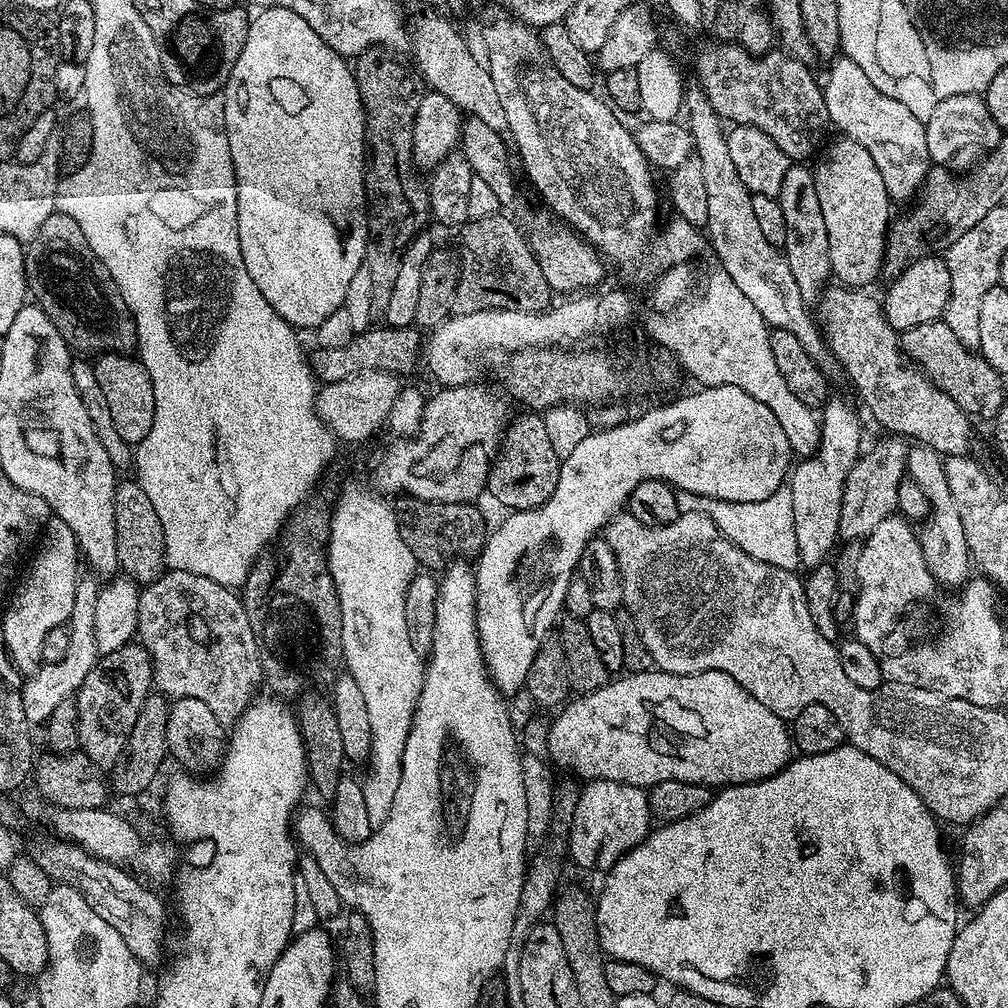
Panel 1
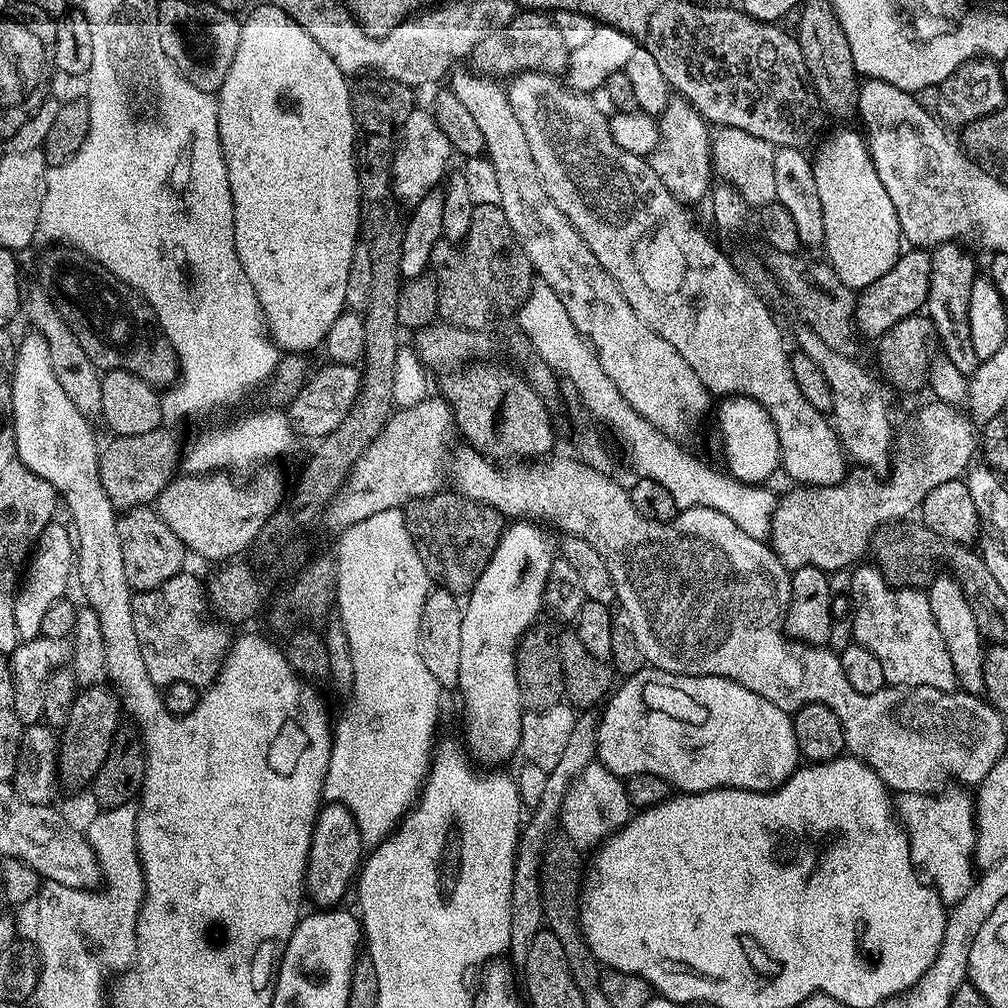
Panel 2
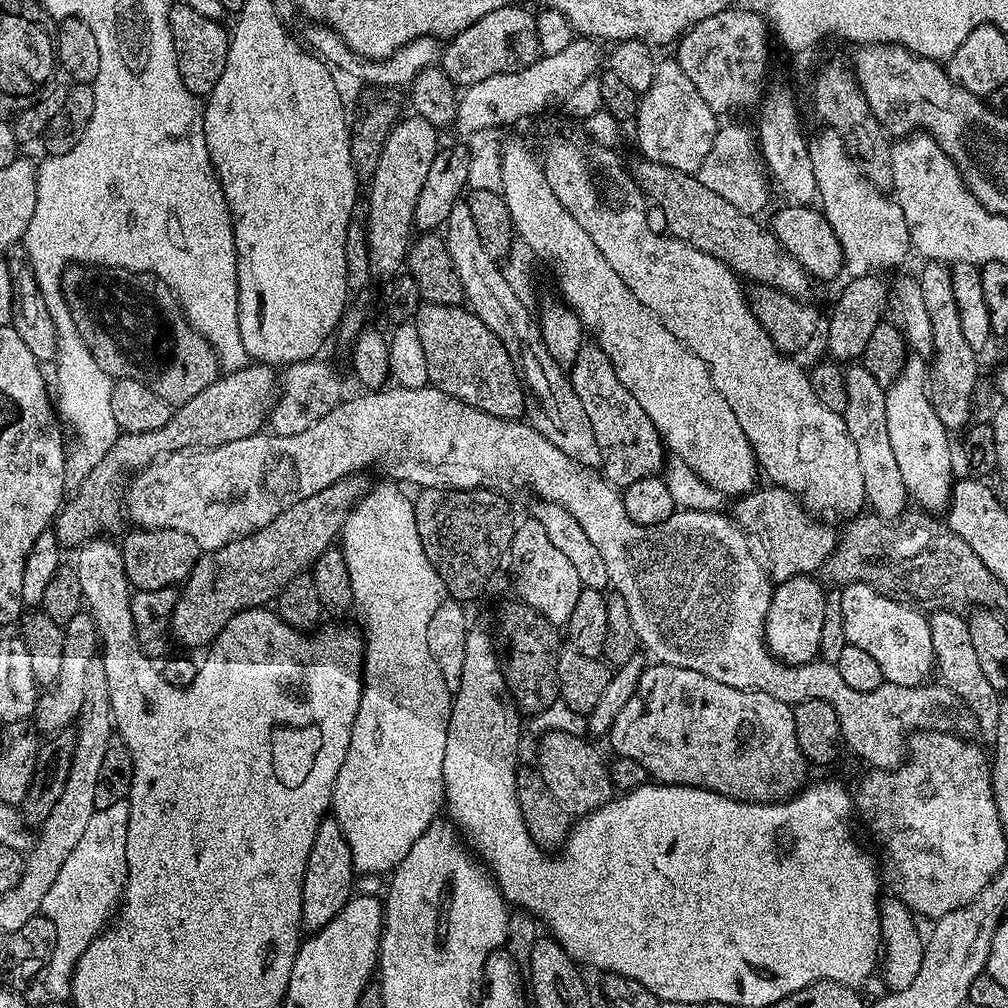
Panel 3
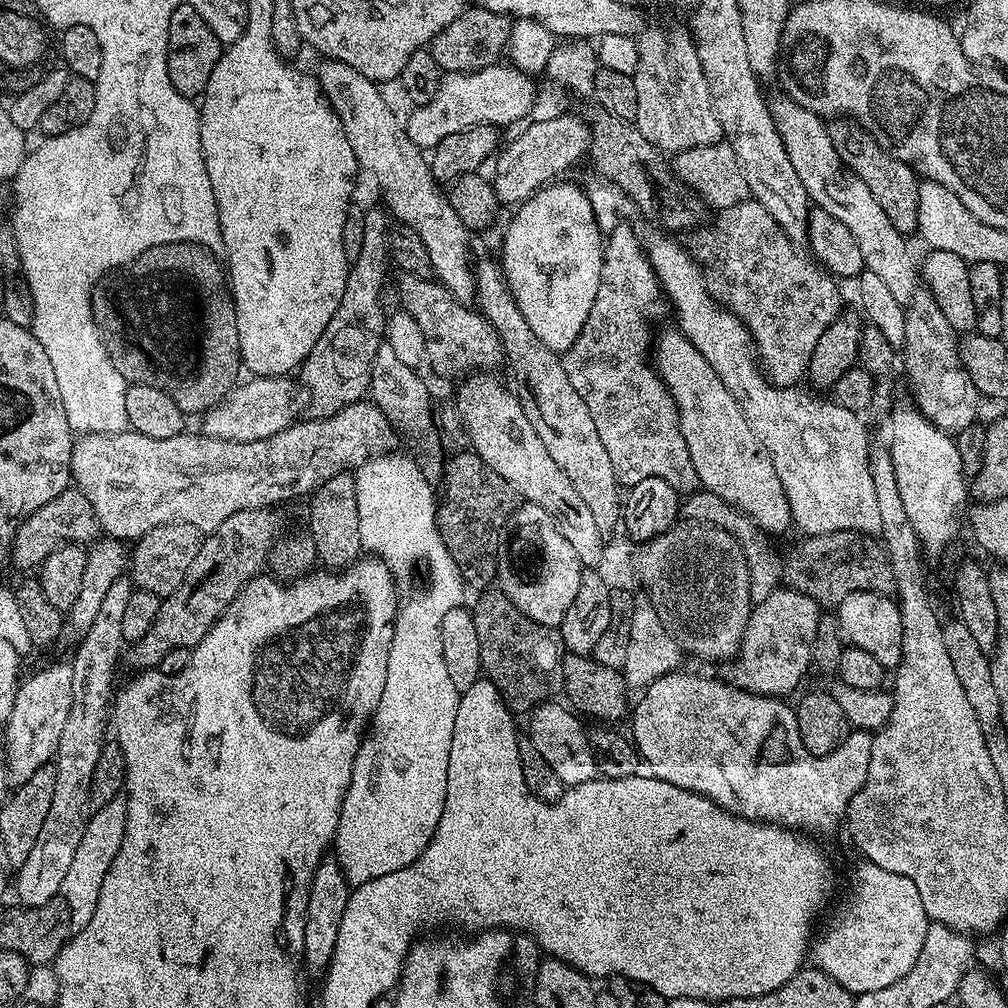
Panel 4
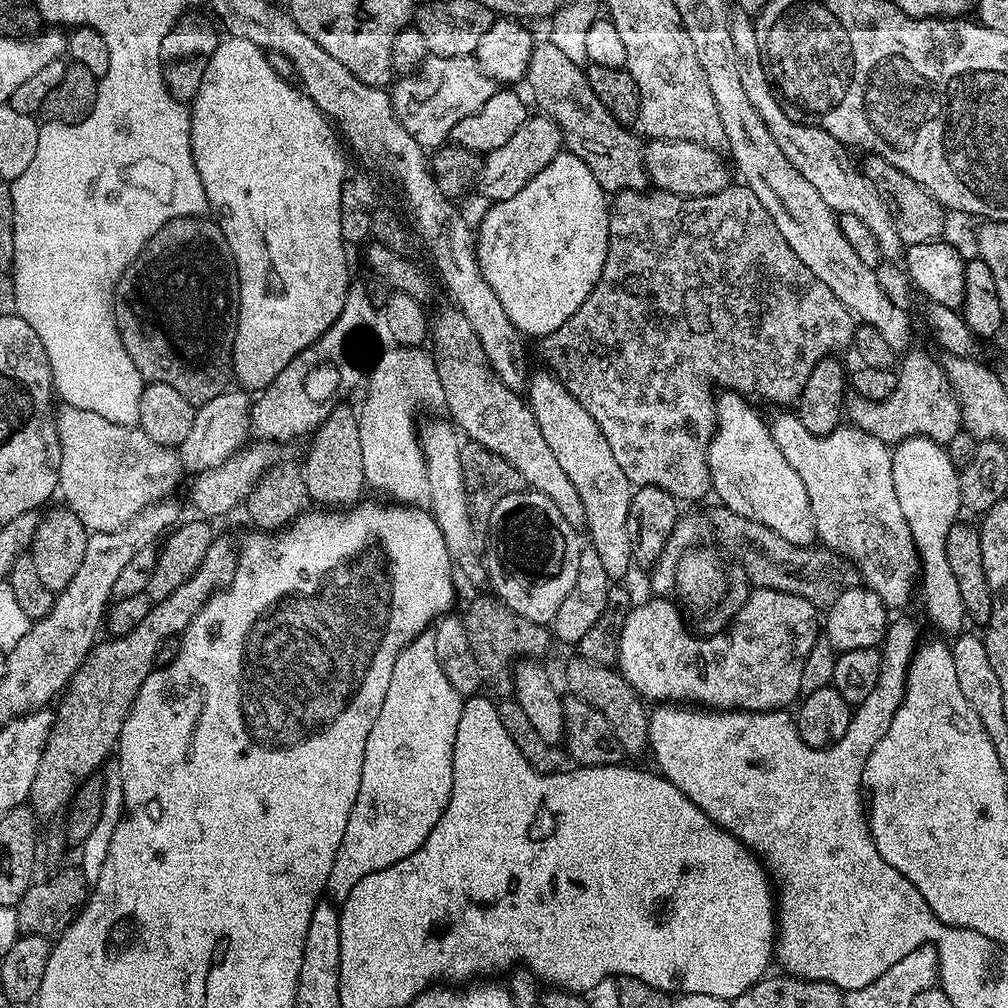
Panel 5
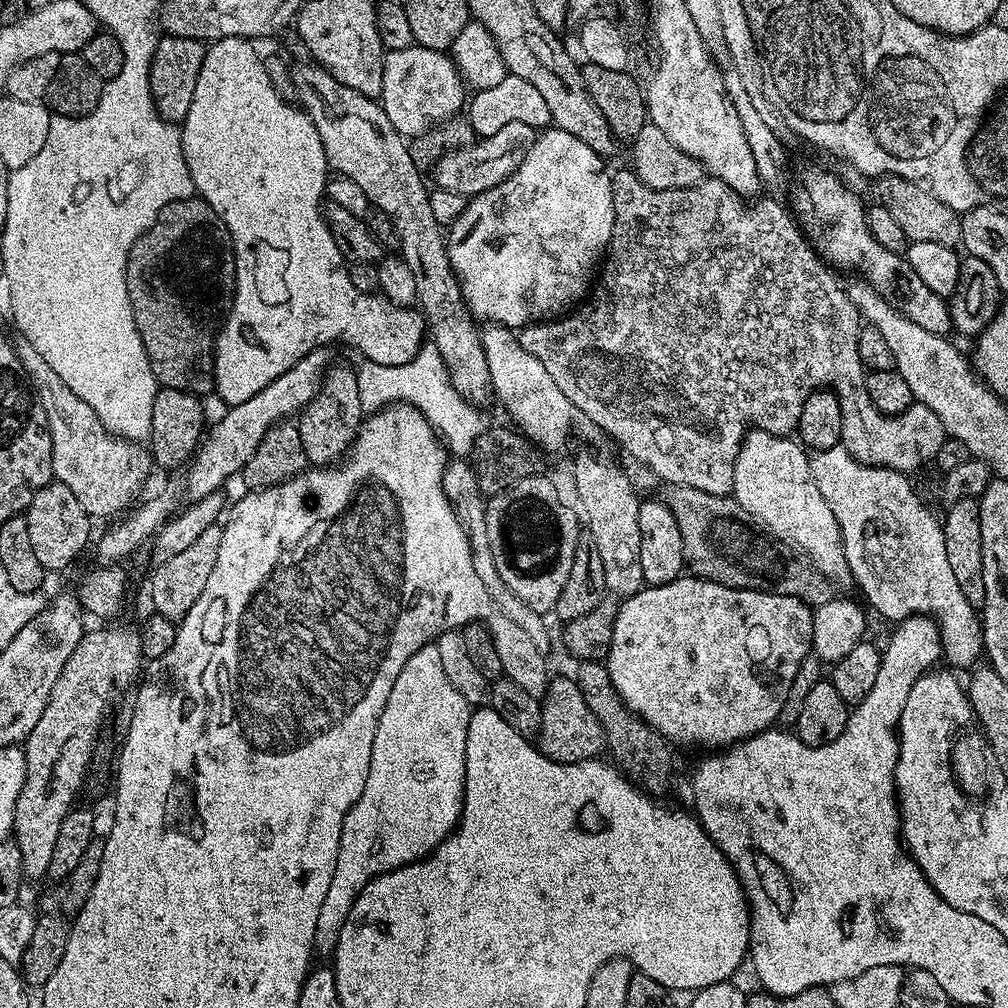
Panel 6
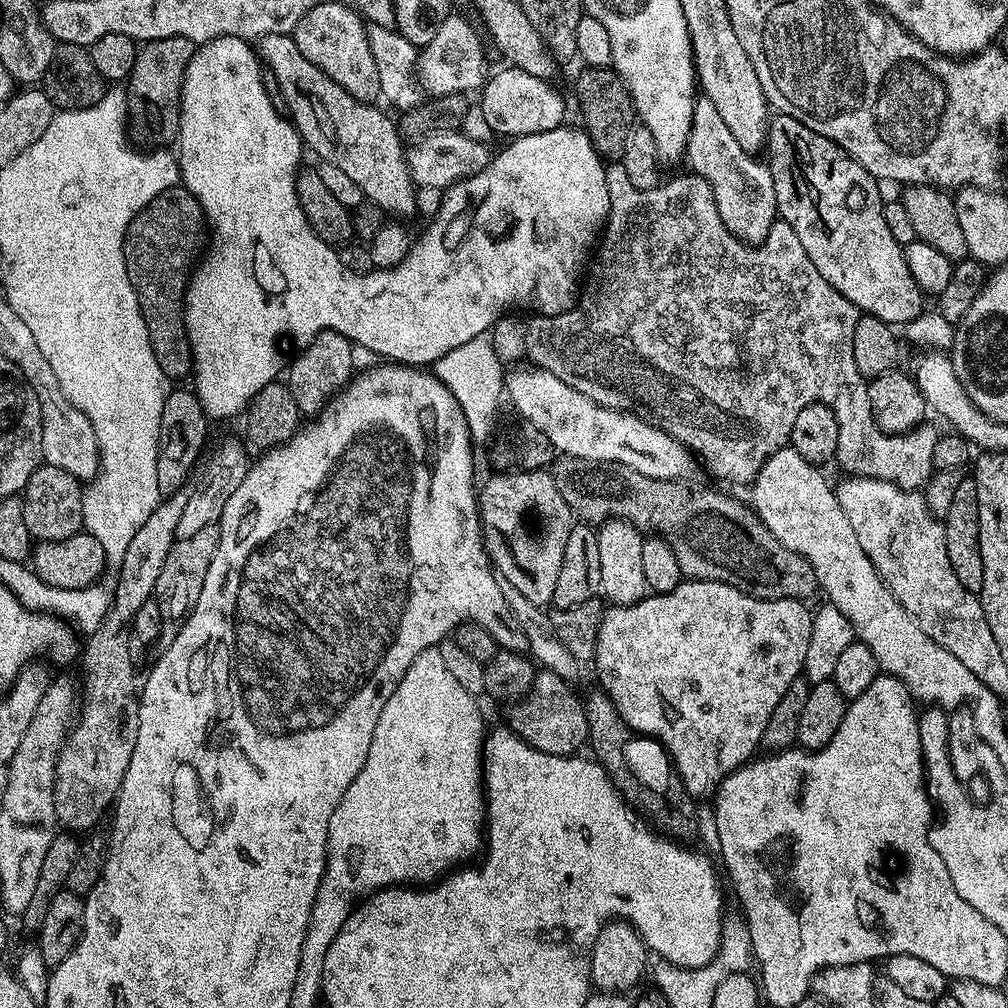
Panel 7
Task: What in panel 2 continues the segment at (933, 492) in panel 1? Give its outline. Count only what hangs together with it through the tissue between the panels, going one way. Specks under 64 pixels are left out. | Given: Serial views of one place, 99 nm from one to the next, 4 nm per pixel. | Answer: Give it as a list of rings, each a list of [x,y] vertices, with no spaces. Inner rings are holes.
[[[951,574],[933,575],[927,585],[930,611],[934,613],[934,622],[938,622],[938,631],[946,642],[946,650],[950,654],[950,662],[954,662],[956,683],[965,692],[980,694],[984,692],[984,653],[985,641],[978,630],[978,622],[974,622],[974,610],[970,610],[970,602],[966,602],[964,587]]]

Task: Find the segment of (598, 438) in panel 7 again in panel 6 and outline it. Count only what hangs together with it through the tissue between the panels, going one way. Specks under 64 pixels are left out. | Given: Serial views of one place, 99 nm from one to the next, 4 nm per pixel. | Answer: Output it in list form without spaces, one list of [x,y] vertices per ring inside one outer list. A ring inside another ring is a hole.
[[[489,323],[481,331],[480,344],[486,354],[486,366],[490,366],[492,392],[500,399],[501,406],[512,415],[511,423],[529,441],[534,440],[532,442],[541,449],[544,447],[548,452],[558,451],[567,442],[572,427],[575,426],[576,420],[578,421],[578,413],[566,398],[566,394],[558,390],[546,366],[542,366],[542,362],[534,358],[534,354],[526,351],[520,344],[519,335],[513,329],[505,328],[502,324]]]

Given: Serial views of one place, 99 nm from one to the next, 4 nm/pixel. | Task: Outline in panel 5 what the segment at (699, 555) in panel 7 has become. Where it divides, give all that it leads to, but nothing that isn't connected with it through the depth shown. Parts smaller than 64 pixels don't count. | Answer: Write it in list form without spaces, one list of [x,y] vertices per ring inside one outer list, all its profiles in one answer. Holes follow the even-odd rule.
[[[716,506],[712,512],[712,528],[724,548],[740,555],[739,567],[742,569],[753,589],[769,588],[786,594],[794,594],[798,598],[806,598],[818,610],[831,608],[846,590],[857,587],[861,583],[860,571],[854,567],[846,556],[823,546],[800,548],[796,544],[786,542],[774,530],[745,520],[730,509]]]

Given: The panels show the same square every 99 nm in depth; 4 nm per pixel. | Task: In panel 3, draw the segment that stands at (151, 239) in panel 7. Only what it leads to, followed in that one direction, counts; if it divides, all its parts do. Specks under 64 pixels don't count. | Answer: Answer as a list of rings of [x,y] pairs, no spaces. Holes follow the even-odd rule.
[[[74,264],[64,269],[60,277],[60,289],[64,291],[64,301],[68,304],[70,318],[74,318],[77,334],[106,375],[142,382],[150,386],[158,398],[179,406],[190,402],[194,394],[202,394],[206,386],[217,380],[222,369],[220,357],[208,339],[194,327],[193,321],[191,324],[184,317],[185,309],[177,293],[175,296],[159,279],[163,280],[151,272],[128,272],[125,268]]]

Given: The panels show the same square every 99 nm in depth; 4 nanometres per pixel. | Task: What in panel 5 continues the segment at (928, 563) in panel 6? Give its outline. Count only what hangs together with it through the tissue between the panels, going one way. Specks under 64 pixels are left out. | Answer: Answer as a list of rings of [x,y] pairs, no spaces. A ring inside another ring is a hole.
[[[784,410],[781,416],[770,420],[774,442],[786,454],[786,462],[798,470],[798,478],[802,478],[802,486],[806,486],[806,494],[810,498],[810,510],[814,518],[816,535],[819,543],[830,548],[840,556],[846,556],[860,571],[863,587],[878,594],[882,602],[892,610],[900,608],[912,596],[912,587],[917,587],[921,575],[920,558],[916,551],[916,542],[906,522],[906,514],[902,514],[902,506],[898,506],[898,498],[894,490],[894,474],[892,473],[893,449],[884,441],[866,434],[855,426],[841,426],[833,430],[829,436],[815,436],[802,426],[799,415]]]

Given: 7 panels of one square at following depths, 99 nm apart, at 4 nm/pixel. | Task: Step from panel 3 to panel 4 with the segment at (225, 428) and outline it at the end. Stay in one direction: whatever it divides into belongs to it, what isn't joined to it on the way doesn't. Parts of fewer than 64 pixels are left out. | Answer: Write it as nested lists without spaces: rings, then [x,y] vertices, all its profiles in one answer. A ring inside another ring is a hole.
[[[70,486],[46,502],[34,514],[30,514],[16,528],[16,540],[12,544],[12,555],[10,557],[11,567],[17,568],[20,574],[28,574],[31,570],[39,569],[41,562],[58,547],[66,544],[79,544],[88,546],[101,535],[102,529],[86,494],[82,494],[79,488]]]

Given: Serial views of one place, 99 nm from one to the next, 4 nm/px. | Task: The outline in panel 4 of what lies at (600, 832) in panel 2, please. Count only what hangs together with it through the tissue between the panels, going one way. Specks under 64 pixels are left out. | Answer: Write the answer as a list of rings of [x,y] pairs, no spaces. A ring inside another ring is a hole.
[[[545,702],[536,705],[527,717],[528,728],[526,734],[532,739],[534,750],[546,758],[546,766],[558,774],[558,778],[565,784],[571,786],[590,782],[598,776],[598,757],[592,751],[592,741],[589,733],[584,732],[581,717],[575,711],[569,710],[563,703]]]

